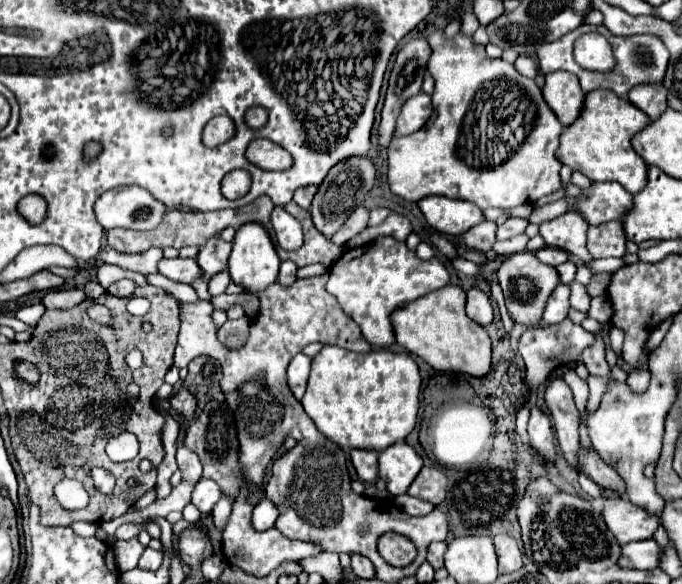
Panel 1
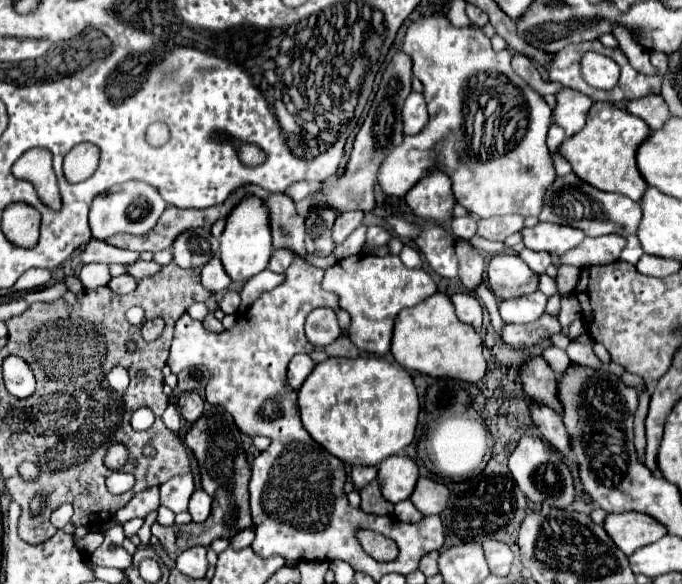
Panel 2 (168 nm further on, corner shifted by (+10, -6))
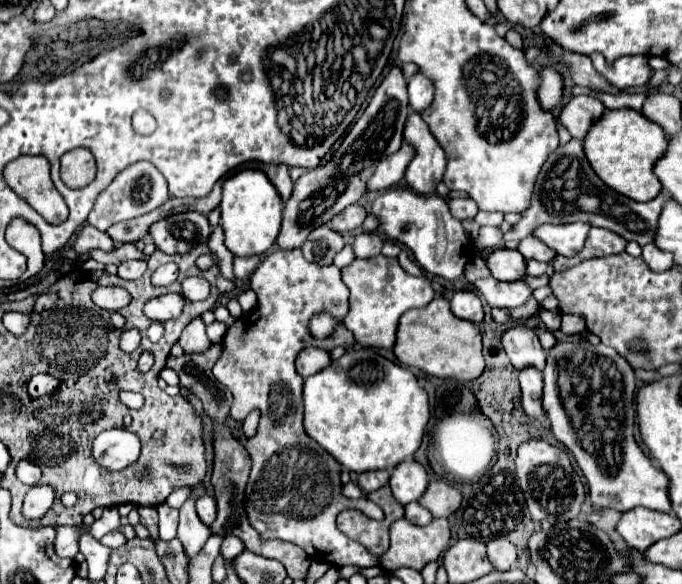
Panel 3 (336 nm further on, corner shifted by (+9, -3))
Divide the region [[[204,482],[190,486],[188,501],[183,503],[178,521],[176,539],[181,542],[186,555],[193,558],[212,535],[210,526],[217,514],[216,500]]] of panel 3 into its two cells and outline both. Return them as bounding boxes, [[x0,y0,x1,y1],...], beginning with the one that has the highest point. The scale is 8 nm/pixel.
[[176,481,212,558],[196,492,217,526]]

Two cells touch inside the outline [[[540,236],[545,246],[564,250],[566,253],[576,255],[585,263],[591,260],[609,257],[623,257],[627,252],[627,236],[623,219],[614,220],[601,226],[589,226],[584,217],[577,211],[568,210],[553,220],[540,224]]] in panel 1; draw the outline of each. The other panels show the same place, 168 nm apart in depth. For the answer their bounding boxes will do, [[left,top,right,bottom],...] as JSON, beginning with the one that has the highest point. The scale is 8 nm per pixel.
[[539,209,593,263],[587,219,627,259]]

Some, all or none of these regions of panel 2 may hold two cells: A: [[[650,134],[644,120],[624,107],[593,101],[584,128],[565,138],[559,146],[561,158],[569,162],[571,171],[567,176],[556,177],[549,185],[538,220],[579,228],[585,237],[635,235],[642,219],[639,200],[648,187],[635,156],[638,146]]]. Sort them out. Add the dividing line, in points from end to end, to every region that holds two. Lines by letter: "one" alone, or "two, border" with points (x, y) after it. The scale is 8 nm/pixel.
A: two, border (571, 170), (580, 179), (594, 187), (603, 191), (627, 195), (638, 202)

